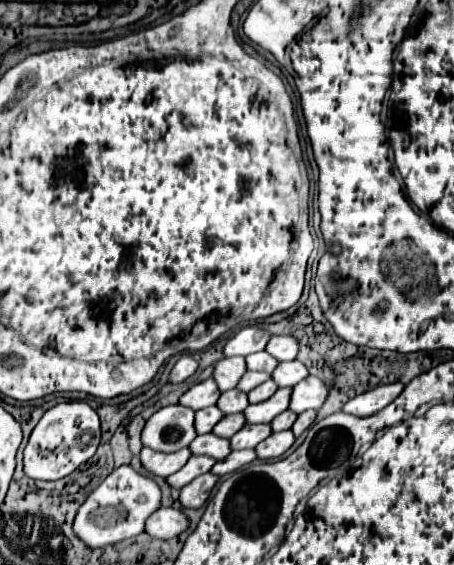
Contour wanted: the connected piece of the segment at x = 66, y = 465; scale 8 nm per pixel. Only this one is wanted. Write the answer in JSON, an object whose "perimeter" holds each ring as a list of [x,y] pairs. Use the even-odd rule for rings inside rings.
{"perimeter":[[[64,402],[50,408],[32,430],[24,448],[24,472],[34,480],[60,480],[88,462],[100,446],[100,418],[86,402]]]}

